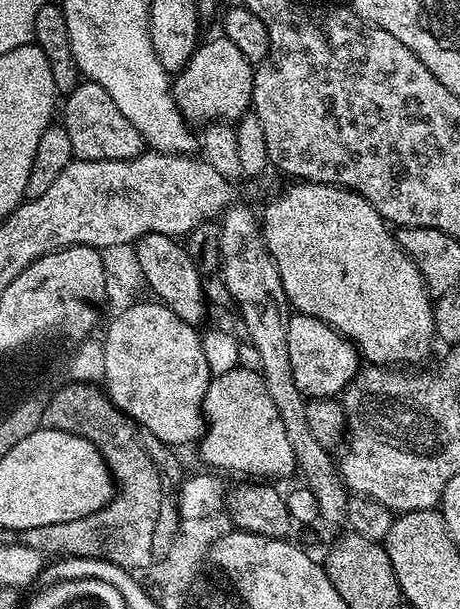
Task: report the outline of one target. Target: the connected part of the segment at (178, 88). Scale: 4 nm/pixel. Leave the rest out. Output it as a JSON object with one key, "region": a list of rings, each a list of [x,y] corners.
{"region":[[[225,35],[215,41],[203,40],[194,50],[192,59],[172,81],[174,102],[187,122],[234,123],[246,116],[251,108],[255,66]]]}

